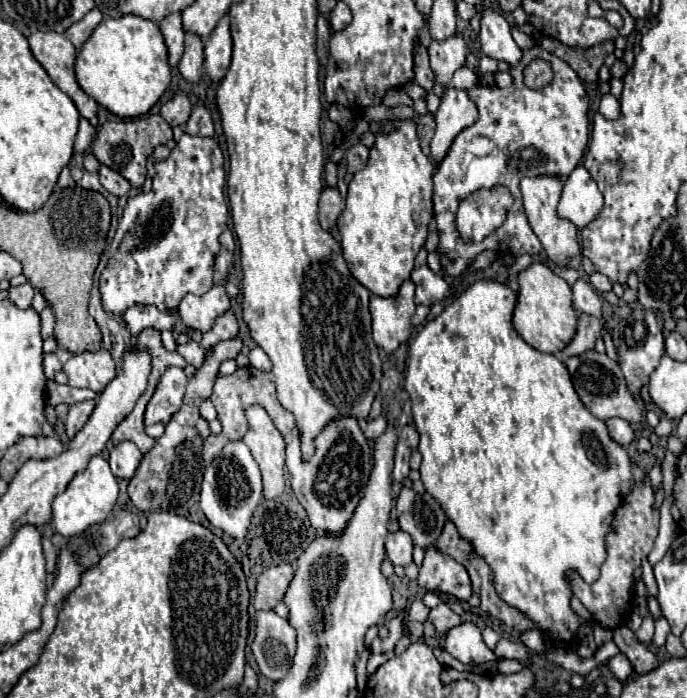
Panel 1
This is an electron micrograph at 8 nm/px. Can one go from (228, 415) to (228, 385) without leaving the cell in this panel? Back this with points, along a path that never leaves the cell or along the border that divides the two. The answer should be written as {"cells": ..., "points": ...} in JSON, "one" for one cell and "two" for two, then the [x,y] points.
{"cells":"one","points":[[234,394]]}

